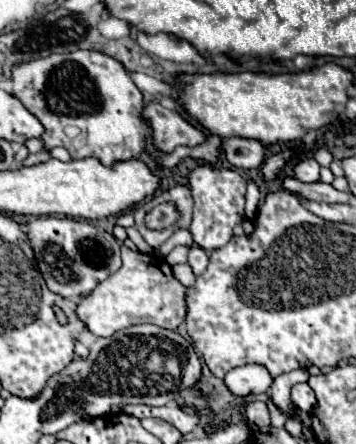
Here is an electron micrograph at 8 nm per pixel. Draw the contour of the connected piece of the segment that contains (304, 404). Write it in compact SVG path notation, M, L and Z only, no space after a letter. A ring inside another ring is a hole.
M296 383L292 387L292 403L300 411L308 411L310 413L314 409L316 397L314 397L314 391L310 389L308 383Z

